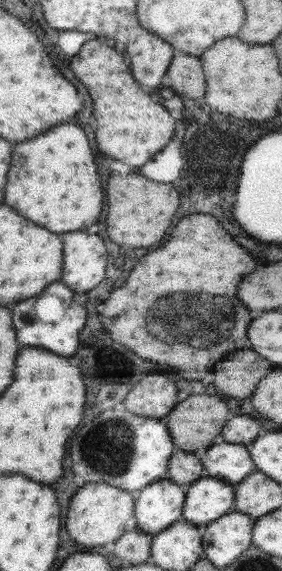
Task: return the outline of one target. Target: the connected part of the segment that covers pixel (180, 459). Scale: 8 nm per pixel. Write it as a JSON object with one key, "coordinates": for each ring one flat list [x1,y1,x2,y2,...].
{"coordinates":[[175,450,169,458,166,478,173,483,190,484,203,476,203,466,199,454,190,454,189,451]]}

